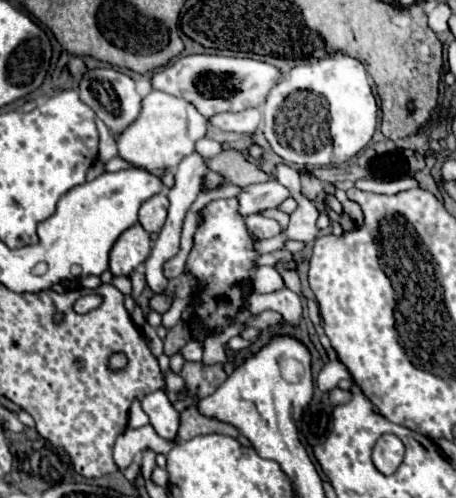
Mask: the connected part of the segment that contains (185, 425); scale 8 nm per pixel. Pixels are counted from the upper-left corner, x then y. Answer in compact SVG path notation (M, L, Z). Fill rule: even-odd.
M195 406L185 408L179 416L181 416L181 424L177 430L177 442L191 440L191 438L201 436L201 434L225 434L225 436L233 436L233 438L239 436L237 428L223 424L219 420L211 420L211 418L201 416Z

